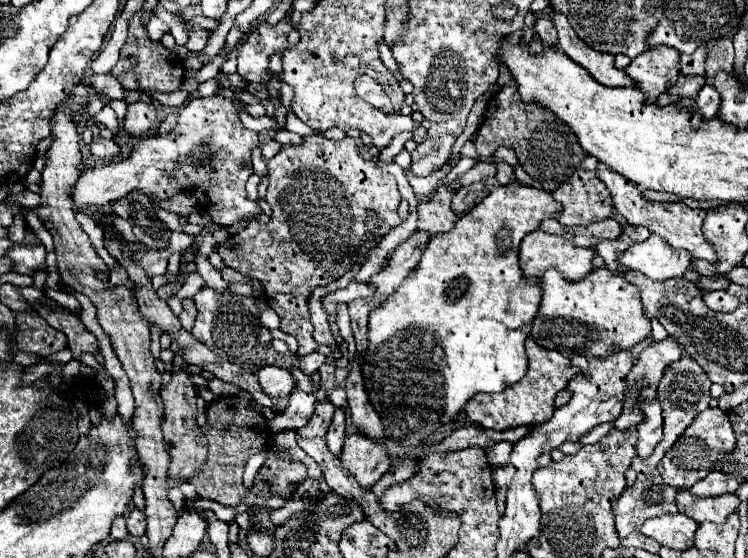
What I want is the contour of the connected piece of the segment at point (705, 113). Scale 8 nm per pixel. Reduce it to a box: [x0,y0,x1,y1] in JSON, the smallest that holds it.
[696,85,720,121]

